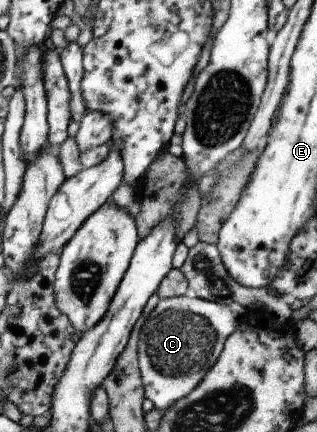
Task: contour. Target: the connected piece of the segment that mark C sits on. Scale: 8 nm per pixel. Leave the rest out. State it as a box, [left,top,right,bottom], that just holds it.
[139,294,248,411]

